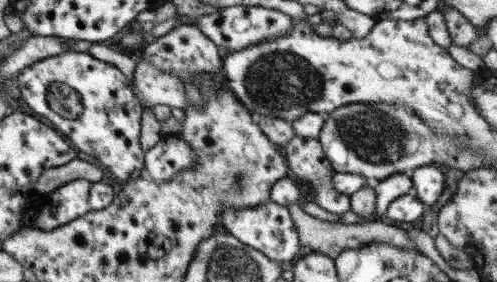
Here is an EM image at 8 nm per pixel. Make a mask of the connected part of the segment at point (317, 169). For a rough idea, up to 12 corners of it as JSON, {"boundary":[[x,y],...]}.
{"boundary":[[295,135],[285,146],[288,176],[310,199],[339,215],[350,195],[333,187],[319,140]]}

